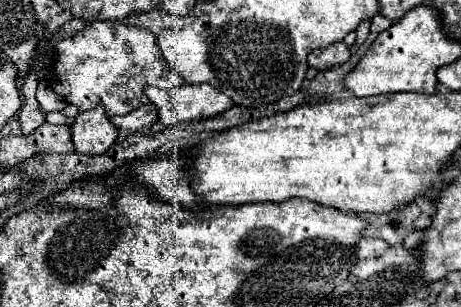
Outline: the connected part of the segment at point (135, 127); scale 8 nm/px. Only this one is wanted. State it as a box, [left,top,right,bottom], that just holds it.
[109,103,157,131]

